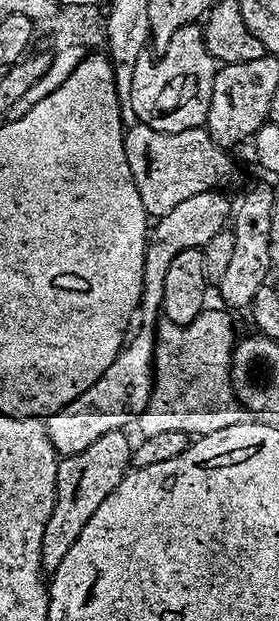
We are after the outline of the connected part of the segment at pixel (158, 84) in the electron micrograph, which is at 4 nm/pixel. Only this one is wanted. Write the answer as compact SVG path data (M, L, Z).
M200 24L184 25L160 50L161 58L156 61L149 51L138 57L135 75L131 81L131 105L138 122L151 127L160 133L178 133L188 129L201 129L211 107L211 91L213 90L213 74L215 62L205 46L205 34Z

